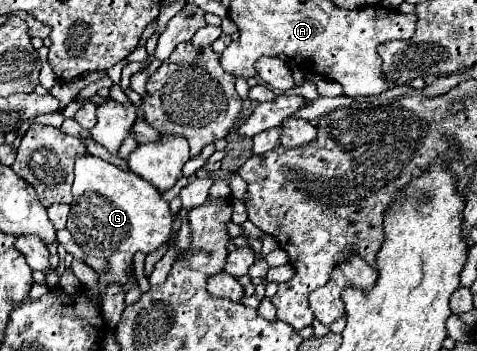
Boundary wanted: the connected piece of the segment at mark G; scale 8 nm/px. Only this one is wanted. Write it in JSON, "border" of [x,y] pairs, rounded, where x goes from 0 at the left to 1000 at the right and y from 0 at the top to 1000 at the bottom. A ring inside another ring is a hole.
{"border":[[[161,442],[140,652],[178,726],[229,732],[241,715],[317,721],[333,698],[363,687],[358,630],[363,613],[350,573],[342,573],[338,550],[308,510],[199,442]]]}

